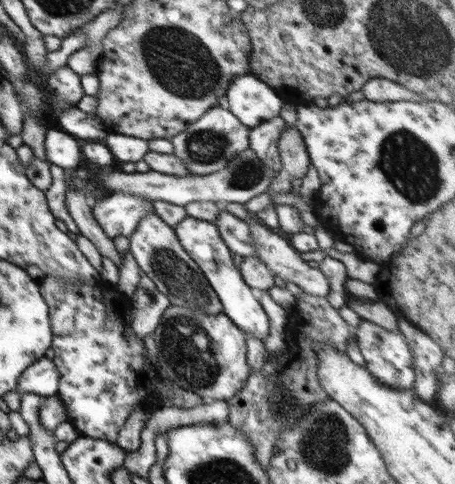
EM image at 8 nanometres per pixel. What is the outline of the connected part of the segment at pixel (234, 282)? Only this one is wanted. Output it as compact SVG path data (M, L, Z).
M187 217L174 230L184 250L198 263L203 276L219 296L223 313L245 333L252 333L254 337L264 340L269 331L268 315L253 295L253 289L243 280L241 271L234 265L232 251L224 243L216 224Z

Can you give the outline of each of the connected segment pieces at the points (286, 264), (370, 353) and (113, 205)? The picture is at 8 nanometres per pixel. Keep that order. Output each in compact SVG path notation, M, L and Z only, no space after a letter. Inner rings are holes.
M258 221L250 226L256 256L260 257L274 276L290 281L304 292L326 297L331 290L328 278L316 268L310 268L288 240L270 231Z
M361 319L353 331L358 348L366 362L365 367L380 384L399 390L413 388L416 378L414 355L400 331L390 331L390 329L382 328L380 325L364 319Z
M114 191L106 199L92 206L95 220L108 237L129 237L147 215L155 214L152 200Z

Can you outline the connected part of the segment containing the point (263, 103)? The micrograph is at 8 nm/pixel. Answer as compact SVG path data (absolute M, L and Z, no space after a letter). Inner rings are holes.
M254 74L234 77L229 84L225 96L229 102L228 110L230 110L242 124L245 124L251 129L280 114L284 102L282 97L278 96L278 93L273 88L270 88L269 84L262 82L258 77L254 76Z

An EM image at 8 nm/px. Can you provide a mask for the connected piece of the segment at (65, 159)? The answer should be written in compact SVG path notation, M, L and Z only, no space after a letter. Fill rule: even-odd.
M50 129L45 135L45 154L48 164L64 170L76 169L82 161L81 147L76 137L58 129Z

